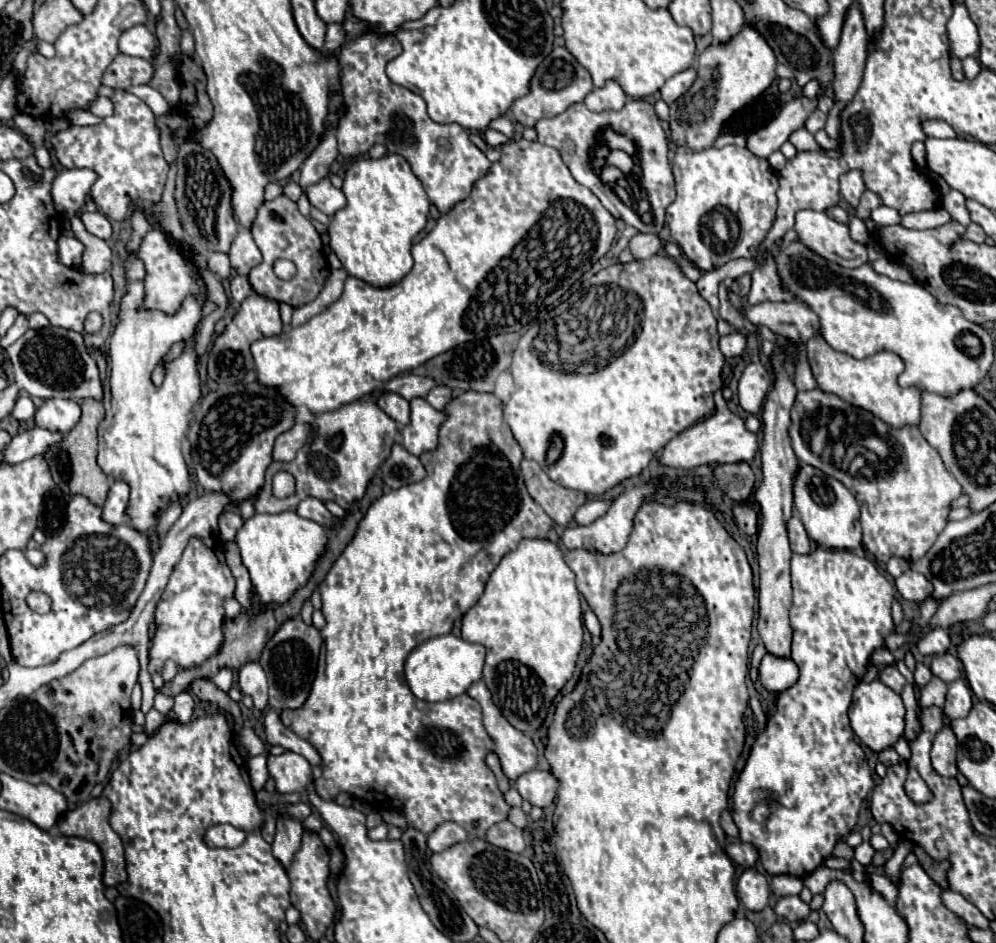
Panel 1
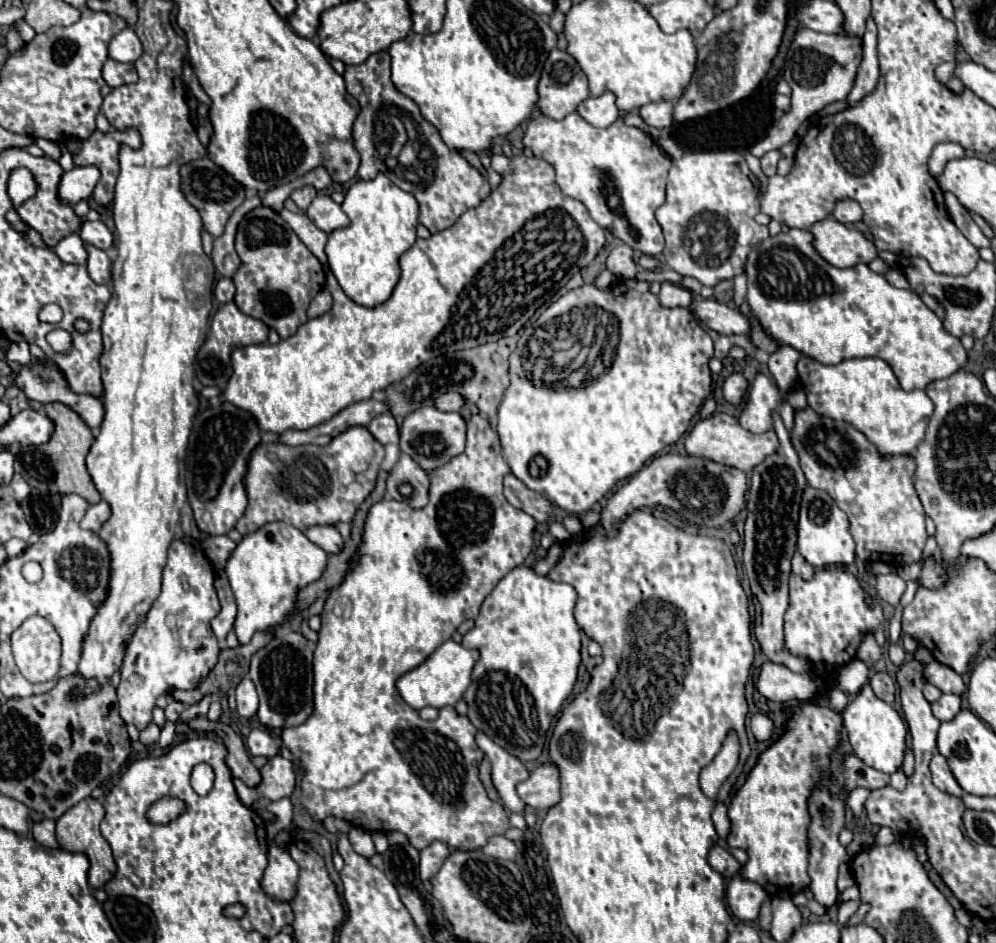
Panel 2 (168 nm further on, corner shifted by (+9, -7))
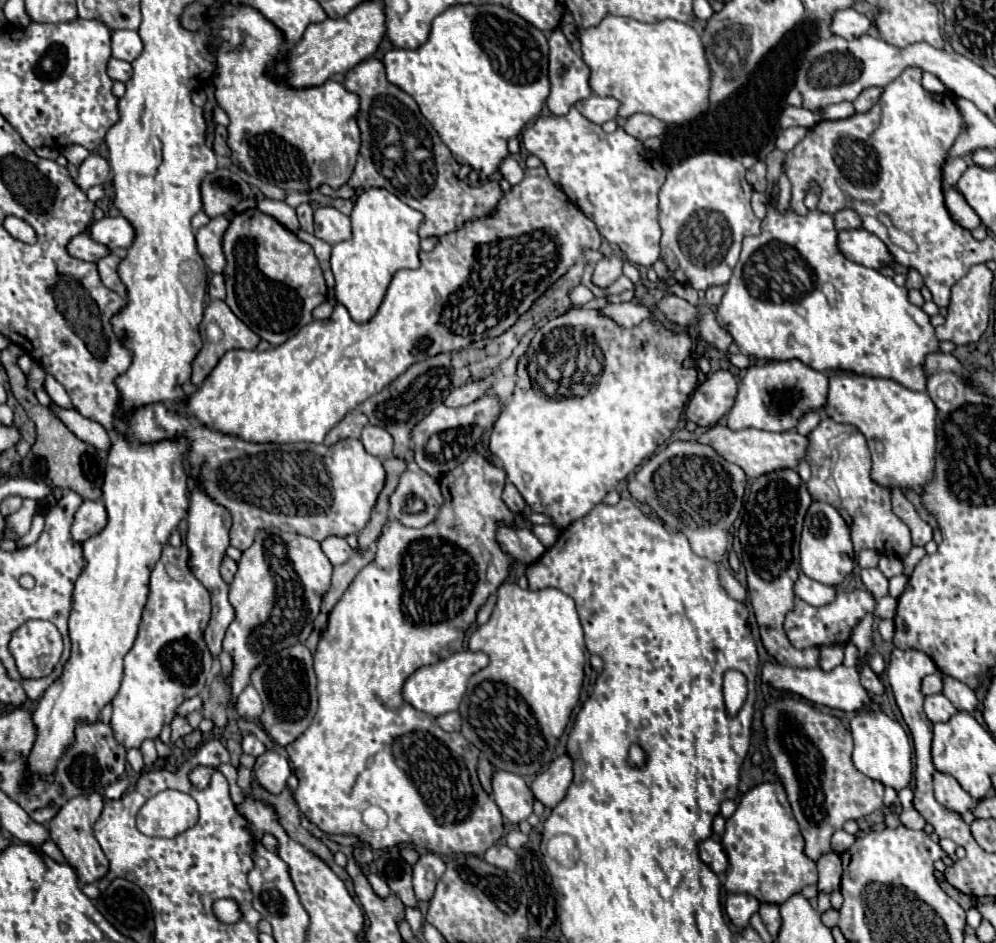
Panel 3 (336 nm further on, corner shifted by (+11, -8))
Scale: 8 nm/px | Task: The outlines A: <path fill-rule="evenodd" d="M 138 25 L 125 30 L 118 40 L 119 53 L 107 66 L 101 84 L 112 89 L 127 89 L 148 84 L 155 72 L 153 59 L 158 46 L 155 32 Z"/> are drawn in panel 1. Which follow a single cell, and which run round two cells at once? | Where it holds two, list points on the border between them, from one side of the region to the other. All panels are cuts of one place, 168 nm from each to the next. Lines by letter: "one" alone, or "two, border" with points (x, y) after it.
A: two, border (120, 53), (136, 56), (152, 61)

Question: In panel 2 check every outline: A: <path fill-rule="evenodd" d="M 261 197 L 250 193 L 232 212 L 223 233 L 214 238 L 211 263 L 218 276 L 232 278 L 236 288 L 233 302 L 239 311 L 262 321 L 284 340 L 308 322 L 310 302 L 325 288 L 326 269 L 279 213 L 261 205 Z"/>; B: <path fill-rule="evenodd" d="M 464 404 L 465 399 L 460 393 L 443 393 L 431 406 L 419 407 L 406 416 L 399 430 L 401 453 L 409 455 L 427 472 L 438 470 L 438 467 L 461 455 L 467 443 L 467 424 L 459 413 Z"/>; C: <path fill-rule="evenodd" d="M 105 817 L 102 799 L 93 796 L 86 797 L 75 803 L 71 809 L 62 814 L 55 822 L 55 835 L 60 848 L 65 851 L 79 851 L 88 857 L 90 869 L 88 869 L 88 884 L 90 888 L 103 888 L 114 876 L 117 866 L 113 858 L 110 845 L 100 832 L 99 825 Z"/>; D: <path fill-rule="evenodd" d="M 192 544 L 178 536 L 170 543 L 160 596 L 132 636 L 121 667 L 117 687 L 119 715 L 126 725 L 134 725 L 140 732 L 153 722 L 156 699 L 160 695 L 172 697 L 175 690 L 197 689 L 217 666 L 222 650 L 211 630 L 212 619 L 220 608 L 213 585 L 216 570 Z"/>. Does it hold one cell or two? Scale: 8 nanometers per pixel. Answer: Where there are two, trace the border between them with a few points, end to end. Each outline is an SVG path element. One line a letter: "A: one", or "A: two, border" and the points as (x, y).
A: two, border (260, 205), (250, 210), (236, 225), (234, 250), (240, 263), (231, 277)
B: two, border (432, 405), (440, 410), (458, 412)
C: one
D: one

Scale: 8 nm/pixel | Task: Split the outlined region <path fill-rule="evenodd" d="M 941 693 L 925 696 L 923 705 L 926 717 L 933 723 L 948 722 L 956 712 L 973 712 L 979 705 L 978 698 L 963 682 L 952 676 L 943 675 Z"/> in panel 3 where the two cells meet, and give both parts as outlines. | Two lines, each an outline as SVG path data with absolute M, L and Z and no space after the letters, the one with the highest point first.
M943 675L942 683L941 694L944 694L959 711L971 713L979 705L978 698L976 698L976 694L974 693L975 689L971 689L963 682L947 675Z
M931 694L925 696L923 705L926 717L933 723L948 722L959 710L944 696L944 694Z

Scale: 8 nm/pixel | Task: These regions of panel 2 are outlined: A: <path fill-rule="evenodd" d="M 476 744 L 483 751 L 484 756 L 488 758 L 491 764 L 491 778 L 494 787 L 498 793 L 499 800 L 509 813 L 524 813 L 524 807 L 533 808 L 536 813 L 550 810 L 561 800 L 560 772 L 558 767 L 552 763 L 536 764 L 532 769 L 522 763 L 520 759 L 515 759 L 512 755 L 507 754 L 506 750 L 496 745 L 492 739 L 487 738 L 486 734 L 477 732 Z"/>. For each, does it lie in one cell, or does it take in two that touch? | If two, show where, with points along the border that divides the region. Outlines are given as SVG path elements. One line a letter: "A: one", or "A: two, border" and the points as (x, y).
A: two, border (530, 769), (528, 776), (516, 787), (517, 795), (527, 805)

